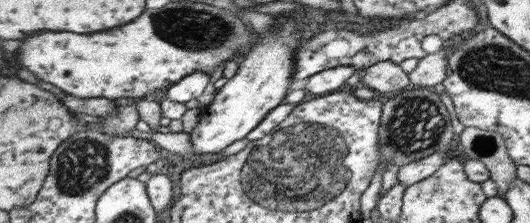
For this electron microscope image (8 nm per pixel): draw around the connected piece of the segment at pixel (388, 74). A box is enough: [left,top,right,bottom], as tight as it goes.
[363,60,413,92]

